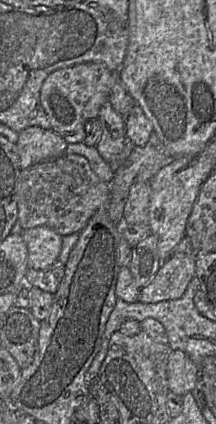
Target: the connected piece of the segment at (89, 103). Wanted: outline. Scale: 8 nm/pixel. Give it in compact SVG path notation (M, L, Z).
M81 63L52 72L43 82L40 103L50 122L50 130L62 136L68 144L83 142L85 124L96 119L100 108L108 101L118 72L93 63Z

